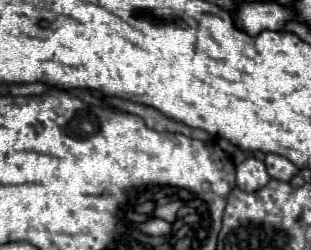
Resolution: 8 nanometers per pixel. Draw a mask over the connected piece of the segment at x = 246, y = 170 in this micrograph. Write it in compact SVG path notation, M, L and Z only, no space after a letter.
M246 158L238 168L236 168L236 186L246 190L246 192L256 192L264 184L268 184L270 176L266 172L264 162L256 158Z

